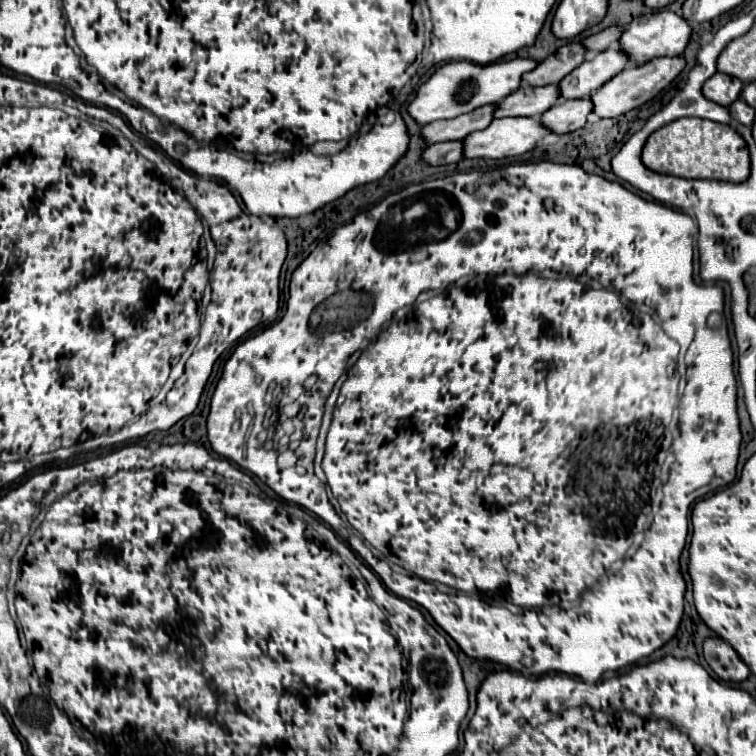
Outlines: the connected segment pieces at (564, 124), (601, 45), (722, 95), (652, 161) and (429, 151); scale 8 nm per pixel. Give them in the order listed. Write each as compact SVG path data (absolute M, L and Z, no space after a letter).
M563 100L559 104L553 104L551 110L539 118L539 122L543 122L543 126L551 128L555 134L575 132L585 126L585 118L591 108L591 100Z
M609 28L609 30L603 30L603 32L593 34L593 36L589 36L589 38L583 38L581 44L585 44L587 52L601 52L601 50L605 50L609 44L615 44L615 42L619 40L621 32L623 32L623 28Z
M715 72L701 88L705 98L709 98L711 102L717 102L721 106L729 106L731 102L735 102L741 96L741 90L743 90L741 80L721 74L721 72Z
M679 118L653 132L641 152L643 164L659 174L679 178L711 178L745 182L749 178L749 150L745 140L731 128L703 118Z
M443 142L443 144L431 144L423 150L421 160L429 166L443 166L459 162L463 156L463 144L461 142Z

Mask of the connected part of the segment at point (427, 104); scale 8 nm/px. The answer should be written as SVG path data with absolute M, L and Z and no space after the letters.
M509 60L509 62L493 62L487 66L475 62L449 62L437 68L427 82L423 82L417 90L415 100L407 106L407 112L417 124L429 124L435 120L449 120L461 114L467 114L475 108L497 104L511 92L515 92L521 84L521 76L535 68L535 60Z

